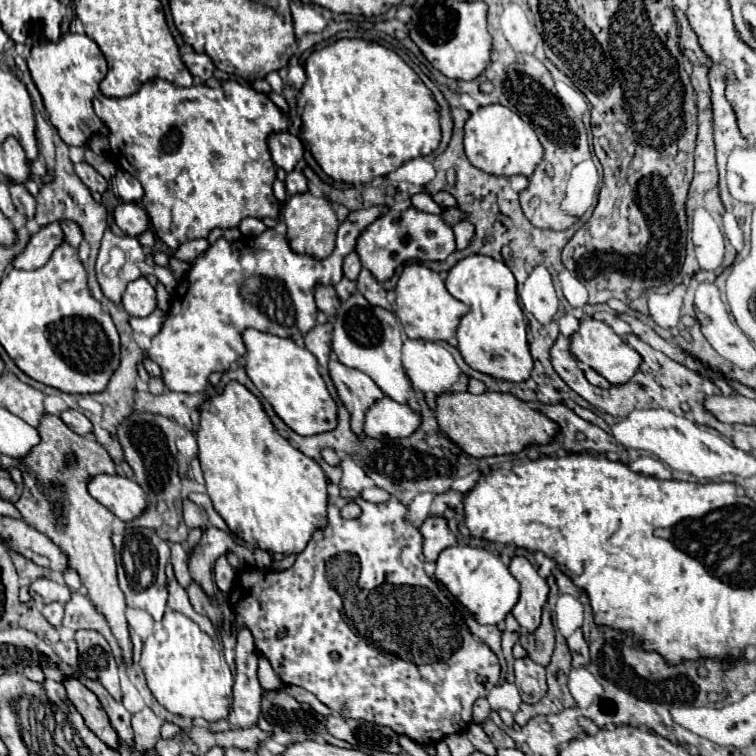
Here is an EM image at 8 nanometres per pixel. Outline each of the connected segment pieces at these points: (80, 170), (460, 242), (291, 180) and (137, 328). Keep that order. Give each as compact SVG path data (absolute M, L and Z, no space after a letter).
M78 163L78 165L74 165L74 171L76 171L76 175L82 179L82 183L90 189L90 191L98 191L98 193L104 193L106 189L108 189L108 181L94 169L94 167L90 167L88 163Z
M460 221L460 223L456 223L452 229L454 229L454 235L456 235L456 247L458 247L458 249L468 247L468 243L470 243L470 239L472 239L472 235L474 235L472 223Z
M294 169L294 171L290 171L288 177L286 177L286 189L288 189L288 195L306 193L306 191L308 191L308 179L302 175L302 171Z
M156 309L148 317L132 317L130 319L130 327L134 329L134 333L144 333L148 337L154 337L154 335L160 333L160 327L164 323L164 317L166 317L166 313L160 311L160 309Z

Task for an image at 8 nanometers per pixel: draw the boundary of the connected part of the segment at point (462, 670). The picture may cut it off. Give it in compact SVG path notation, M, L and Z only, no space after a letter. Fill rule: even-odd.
M328 482L327 492L330 496L327 506L328 527L324 531L314 533L314 537L310 539L306 549L296 557L296 563L290 569L286 569L286 571L264 571L264 569L244 567L238 573L236 583L230 591L230 603L236 611L238 627L246 625L252 631L254 641L256 641L256 649L272 663L272 667L274 667L276 675L282 679L282 683L298 685L298 687L314 693L324 705L328 705L334 713L338 713L342 717L364 719L364 721L372 721L372 723L378 723L378 725L386 725L386 727L394 729L398 735L406 735L420 745L434 745L434 743L442 741L444 737L452 735L452 733L464 733L468 729L468 725L472 723L472 705L474 705L474 701L478 697L486 697L488 689L490 689L486 685L480 685L476 681L476 677L486 675L488 683L498 685L498 679L500 679L498 657L490 651L488 645L484 645L468 629L468 625L464 621L464 613L462 613L464 607L460 605L460 609L458 609L454 599L450 599L450 595L442 593L440 585L432 577L426 575L424 561L422 561L422 555L420 555L422 553L422 535L420 535L420 531L416 531L414 527L410 527L404 521L406 507L398 499L388 499L386 503L368 503L362 497L344 499L340 497L339 485L332 482ZM349 501L354 501L362 507L362 515L354 521L346 521L346 519L340 517L341 509ZM280 627L288 629L288 635L284 639L276 637ZM332 653L338 653L340 659L332 659Z

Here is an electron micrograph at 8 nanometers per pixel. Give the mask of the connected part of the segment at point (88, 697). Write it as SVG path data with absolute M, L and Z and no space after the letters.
M66 679L64 687L68 691L68 699L74 703L78 713L84 717L86 727L108 747L118 749L118 735L114 727L110 725L110 719L106 711L102 709L98 697L88 687L84 687L78 679Z

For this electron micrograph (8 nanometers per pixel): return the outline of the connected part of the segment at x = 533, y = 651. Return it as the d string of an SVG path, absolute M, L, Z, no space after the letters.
M544 607L542 613L542 625L538 627L536 633L520 633L520 645L528 651L528 657L536 661L538 665L548 665L552 651L554 651L554 627L550 619L550 609Z

